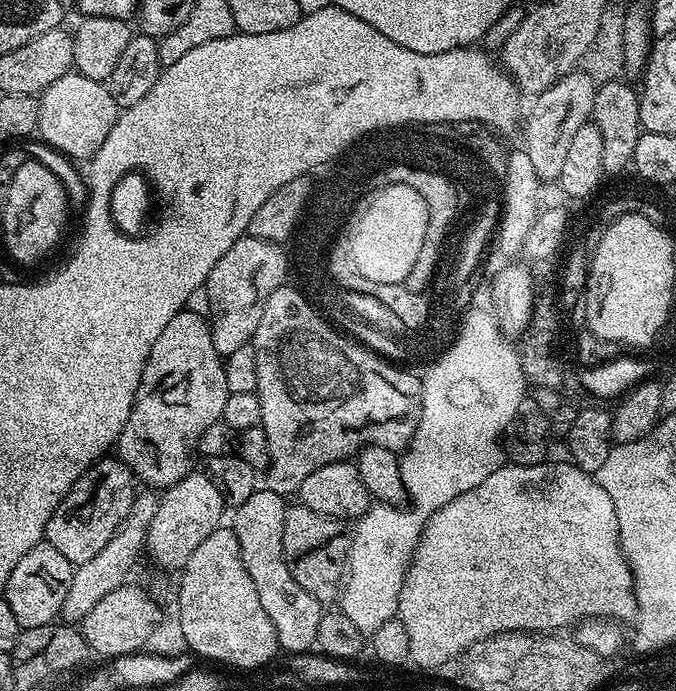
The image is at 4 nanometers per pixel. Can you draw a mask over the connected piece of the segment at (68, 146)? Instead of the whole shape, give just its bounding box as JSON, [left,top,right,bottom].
[38,70,118,162]

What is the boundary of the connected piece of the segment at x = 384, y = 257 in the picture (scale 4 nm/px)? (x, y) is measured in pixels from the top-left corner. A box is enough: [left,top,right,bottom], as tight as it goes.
[350,185,427,285]

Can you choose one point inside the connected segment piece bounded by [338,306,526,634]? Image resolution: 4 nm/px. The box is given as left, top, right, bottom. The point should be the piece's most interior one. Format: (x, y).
(465, 405)

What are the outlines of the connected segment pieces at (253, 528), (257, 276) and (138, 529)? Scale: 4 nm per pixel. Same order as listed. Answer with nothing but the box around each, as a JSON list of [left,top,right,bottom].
[[230,486,322,654],[206,234,287,357],[59,491,160,625]]

